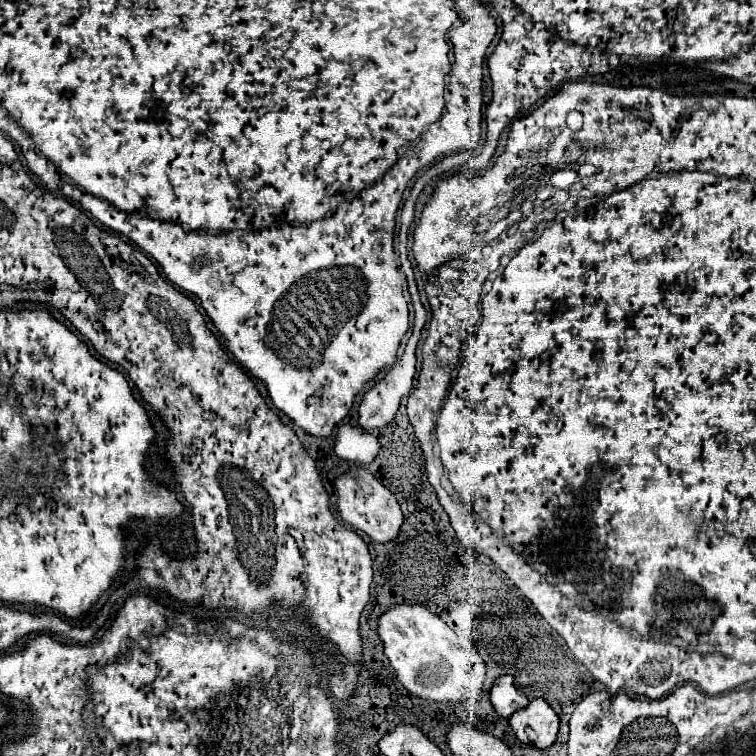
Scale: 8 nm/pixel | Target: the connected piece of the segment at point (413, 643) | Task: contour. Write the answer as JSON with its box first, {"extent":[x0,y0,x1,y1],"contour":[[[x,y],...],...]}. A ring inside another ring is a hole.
{"extent":[378,604,484,704],"contour":[[[394,604],[378,616],[378,634],[390,666],[408,692],[438,702],[470,700],[470,704],[476,704],[484,684],[484,662],[478,654],[474,654],[472,662],[460,650],[454,630],[438,614],[422,604]]]}

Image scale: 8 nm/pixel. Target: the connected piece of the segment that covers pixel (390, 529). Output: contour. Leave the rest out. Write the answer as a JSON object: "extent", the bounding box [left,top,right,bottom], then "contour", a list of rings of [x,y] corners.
{"extent":[334,466,404,542],"contour":[[[350,466],[348,472],[334,478],[334,492],[336,492],[336,510],[344,522],[362,530],[376,542],[390,542],[398,536],[400,524],[404,520],[400,504],[396,496],[384,488],[374,474],[370,474],[364,466]]]}

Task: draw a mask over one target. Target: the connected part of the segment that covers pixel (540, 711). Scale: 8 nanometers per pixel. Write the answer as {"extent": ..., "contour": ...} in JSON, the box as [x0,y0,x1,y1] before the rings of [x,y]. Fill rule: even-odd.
{"extent":[508,698,560,748],"contour":[[[542,698],[530,700],[530,704],[516,710],[516,714],[508,718],[508,722],[514,728],[514,734],[520,742],[530,742],[538,748],[546,748],[556,740],[560,724],[556,712]]]}

